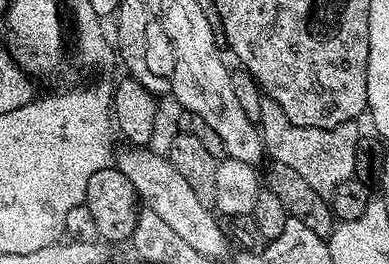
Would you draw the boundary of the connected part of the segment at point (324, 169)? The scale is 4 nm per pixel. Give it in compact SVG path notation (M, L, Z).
M262 96L261 119L259 122L261 138L265 141L265 152L273 161L287 163L287 167L297 172L315 191L322 195L332 195L339 183L354 180L357 168L355 159L357 149L363 144L362 137L355 121L348 121L336 125L334 129L320 129L319 127L299 127L283 115L279 103L269 97Z

